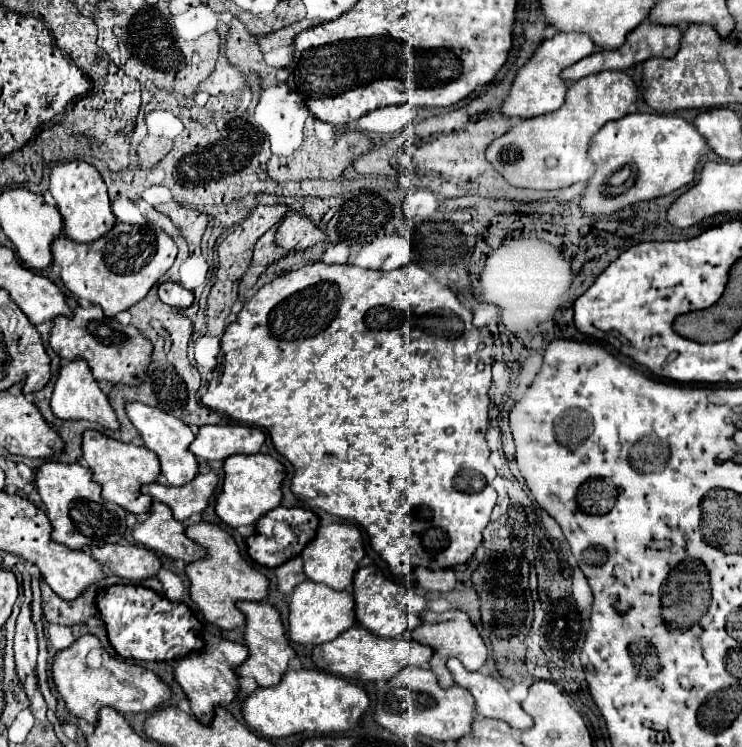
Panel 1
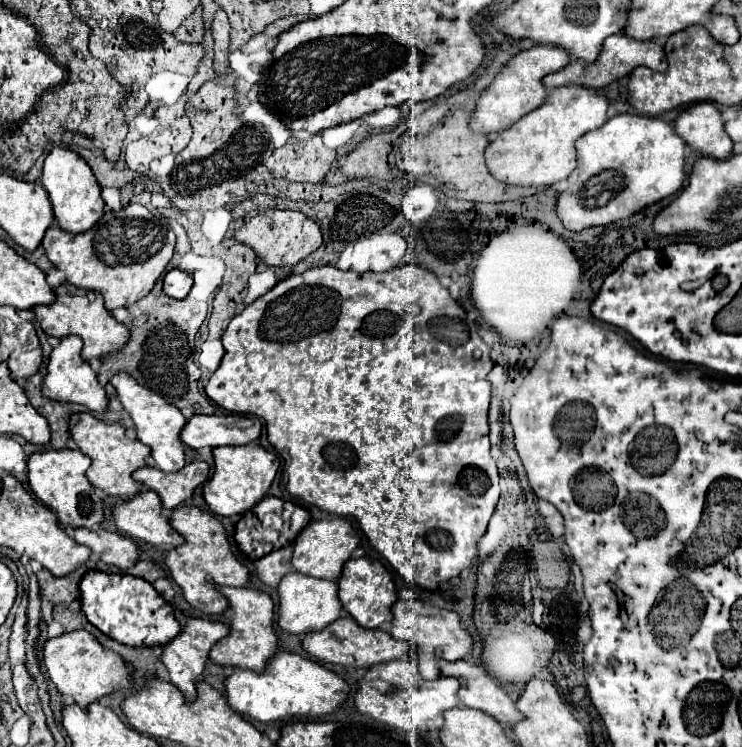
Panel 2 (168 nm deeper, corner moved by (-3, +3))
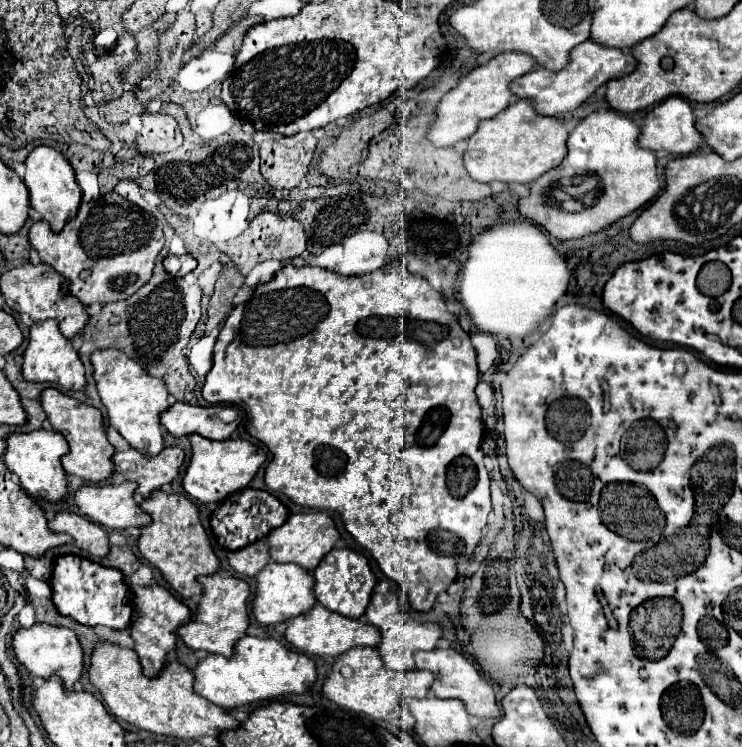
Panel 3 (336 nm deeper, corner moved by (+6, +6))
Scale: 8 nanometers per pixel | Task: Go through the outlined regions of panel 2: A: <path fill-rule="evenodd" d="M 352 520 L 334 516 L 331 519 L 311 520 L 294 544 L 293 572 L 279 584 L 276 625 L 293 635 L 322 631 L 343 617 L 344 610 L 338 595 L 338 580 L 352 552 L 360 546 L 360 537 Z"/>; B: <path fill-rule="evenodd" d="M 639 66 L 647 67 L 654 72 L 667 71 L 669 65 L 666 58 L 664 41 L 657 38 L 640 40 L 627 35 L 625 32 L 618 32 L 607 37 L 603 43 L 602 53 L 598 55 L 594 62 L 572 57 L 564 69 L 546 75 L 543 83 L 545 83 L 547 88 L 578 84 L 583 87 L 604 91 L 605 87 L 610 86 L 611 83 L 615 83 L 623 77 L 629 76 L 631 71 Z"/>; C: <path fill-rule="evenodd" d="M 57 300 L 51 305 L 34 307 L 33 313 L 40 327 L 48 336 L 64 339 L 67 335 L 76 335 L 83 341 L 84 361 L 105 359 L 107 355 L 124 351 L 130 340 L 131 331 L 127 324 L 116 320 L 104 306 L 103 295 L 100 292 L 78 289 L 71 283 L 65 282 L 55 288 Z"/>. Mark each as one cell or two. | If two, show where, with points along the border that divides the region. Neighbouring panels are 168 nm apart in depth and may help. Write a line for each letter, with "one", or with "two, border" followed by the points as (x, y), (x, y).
A: two, border (293, 570), (310, 576), (337, 581)
B: one
C: one

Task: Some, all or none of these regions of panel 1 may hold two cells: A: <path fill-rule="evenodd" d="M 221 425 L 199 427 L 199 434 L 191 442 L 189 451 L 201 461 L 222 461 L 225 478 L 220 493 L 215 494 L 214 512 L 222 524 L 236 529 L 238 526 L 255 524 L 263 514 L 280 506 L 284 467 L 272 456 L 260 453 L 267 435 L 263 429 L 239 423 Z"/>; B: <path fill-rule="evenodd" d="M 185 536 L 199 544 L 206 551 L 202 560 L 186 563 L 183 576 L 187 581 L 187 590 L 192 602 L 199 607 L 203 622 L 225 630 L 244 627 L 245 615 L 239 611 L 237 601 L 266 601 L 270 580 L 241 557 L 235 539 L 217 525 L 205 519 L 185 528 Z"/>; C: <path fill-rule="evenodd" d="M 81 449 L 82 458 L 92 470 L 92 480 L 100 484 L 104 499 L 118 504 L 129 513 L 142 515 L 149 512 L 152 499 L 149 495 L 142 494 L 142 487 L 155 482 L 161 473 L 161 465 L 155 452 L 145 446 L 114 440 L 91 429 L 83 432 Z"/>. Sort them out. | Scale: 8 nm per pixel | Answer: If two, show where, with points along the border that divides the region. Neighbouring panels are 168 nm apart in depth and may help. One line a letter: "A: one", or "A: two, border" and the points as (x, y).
A: two, border (259, 453), (238, 453), (228, 456), (222, 461)
B: one
C: one

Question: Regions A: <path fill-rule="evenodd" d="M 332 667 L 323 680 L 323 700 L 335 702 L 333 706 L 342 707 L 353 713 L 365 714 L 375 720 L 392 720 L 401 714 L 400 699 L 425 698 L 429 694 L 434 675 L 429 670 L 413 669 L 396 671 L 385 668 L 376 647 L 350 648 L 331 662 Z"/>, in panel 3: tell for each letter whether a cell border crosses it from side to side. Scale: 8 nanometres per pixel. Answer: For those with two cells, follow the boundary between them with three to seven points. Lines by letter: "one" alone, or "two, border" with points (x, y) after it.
A: one

